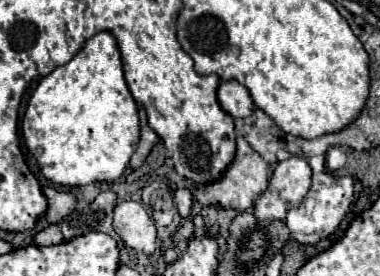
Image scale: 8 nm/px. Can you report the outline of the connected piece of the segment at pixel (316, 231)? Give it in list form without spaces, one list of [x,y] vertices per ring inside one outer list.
[[[326,172],[324,184],[312,184],[308,196],[304,196],[300,206],[286,214],[286,226],[290,230],[292,240],[300,244],[316,244],[328,238],[340,226],[344,216],[350,212],[352,204],[354,204],[354,178],[352,176],[338,178]]]

